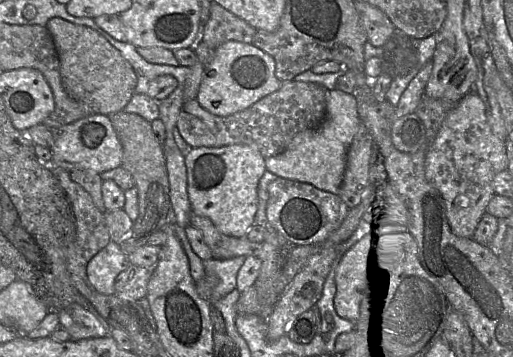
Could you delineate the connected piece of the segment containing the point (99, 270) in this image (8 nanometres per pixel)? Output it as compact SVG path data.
M110 241L87 264L87 278L98 293L113 295L117 276L129 265L128 256L120 244Z

